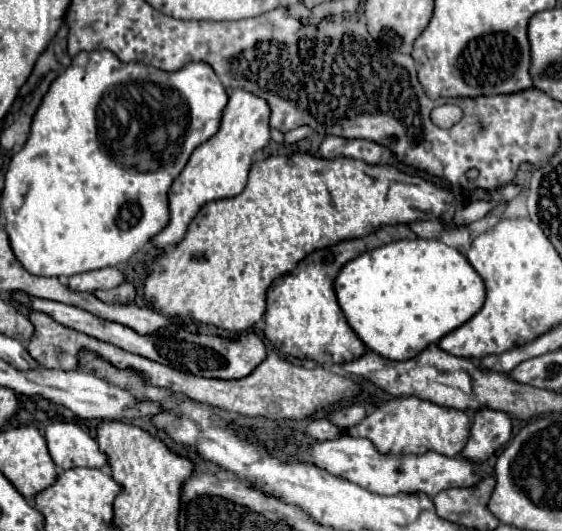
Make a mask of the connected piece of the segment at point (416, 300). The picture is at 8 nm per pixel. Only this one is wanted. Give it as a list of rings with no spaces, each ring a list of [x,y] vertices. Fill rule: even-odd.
[[[398,239],[372,251],[364,251],[352,261],[348,261],[334,279],[334,291],[340,309],[354,329],[354,333],[364,341],[364,345],[378,355],[404,361],[416,357],[424,347],[438,343],[448,331],[454,331],[466,323],[484,305],[484,281],[468,263],[468,259],[444,245],[440,239]]]

